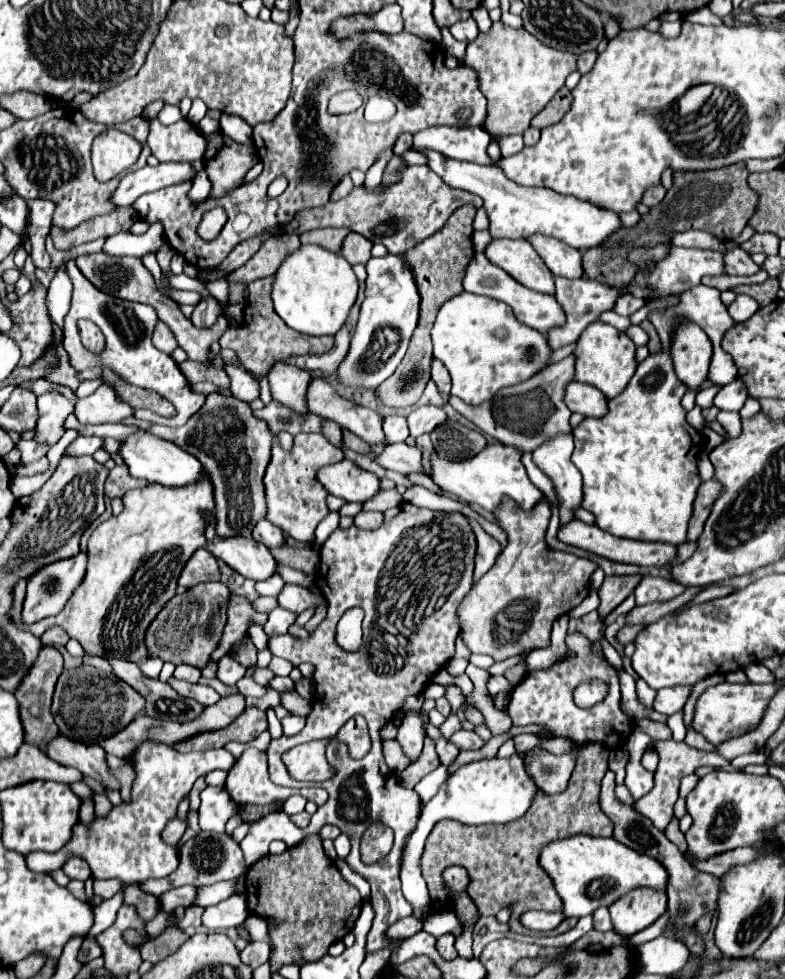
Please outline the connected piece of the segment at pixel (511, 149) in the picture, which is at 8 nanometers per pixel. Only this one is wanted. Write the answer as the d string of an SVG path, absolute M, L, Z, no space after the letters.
M502 136L502 138L496 138L496 142L498 142L500 150L502 150L502 156L518 154L524 148L522 136Z

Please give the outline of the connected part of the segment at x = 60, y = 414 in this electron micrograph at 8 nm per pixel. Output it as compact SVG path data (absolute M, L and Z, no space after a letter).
M46 392L38 396L38 426L36 426L36 442L40 444L56 444L64 434L64 420L74 412L74 404L66 400L60 392Z

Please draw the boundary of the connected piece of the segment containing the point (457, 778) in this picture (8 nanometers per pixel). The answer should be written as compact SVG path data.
M512 754L510 758L490 758L490 760L484 758L484 760L460 766L456 772L450 772L448 780L440 786L436 796L424 806L422 816L420 816L418 826L416 826L416 832L408 840L404 864L400 870L402 892L404 892L404 898L412 904L416 918L424 920L424 916L428 914L428 888L426 888L426 882L420 874L418 862L420 862L420 856L424 850L420 844L424 844L432 826L442 818L452 818L452 820L458 820L458 822L470 824L470 826L472 824L474 826L478 826L478 824L504 824L510 820L518 820L530 808L534 794L536 794L536 784L526 774L520 754Z

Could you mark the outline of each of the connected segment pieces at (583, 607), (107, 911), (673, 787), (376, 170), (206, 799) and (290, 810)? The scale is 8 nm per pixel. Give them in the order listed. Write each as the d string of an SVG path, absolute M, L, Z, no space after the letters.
M590 590L590 594L569 613L572 618L580 618L580 616L584 616L584 614L588 614L588 612L592 612L592 610L598 610L598 604L600 604L600 598L598 598L598 590Z
M118 892L114 898L104 900L100 906L96 906L94 908L94 928L90 930L90 936L98 936L108 926L112 926L120 906L122 906L122 892Z
M666 740L666 742L654 742L654 746L658 748L656 752L660 754L660 764L654 772L654 790L648 792L648 798L642 798L636 802L636 812L640 812L642 816L650 818L654 822L654 826L664 832L666 826L670 824L672 820L672 808L674 808L674 802L678 800L678 786L680 786L680 780L688 774L692 774L698 766L718 766L718 768L726 768L730 766L730 760L722 758L720 754L714 754L714 752L702 752L702 750L696 750L696 748L690 748L686 746L684 742L674 742L674 740Z
M388 148L386 152L382 152L380 160L378 160L374 166L370 166L370 168L368 168L368 172L366 172L366 182L364 182L364 186L366 186L366 188L374 188L374 186L378 186L378 182L382 182L384 168L386 168L386 164L390 162L392 154L394 154L394 152L392 152L392 148Z
M208 786L202 792L200 804L200 828L204 832L224 832L226 822L238 814L238 804L230 798L226 788L222 786Z
M290 796L290 798L286 800L284 812L286 812L288 816L292 816L292 814L302 812L302 810L304 810L304 806L306 806L306 798L302 798L302 796Z

